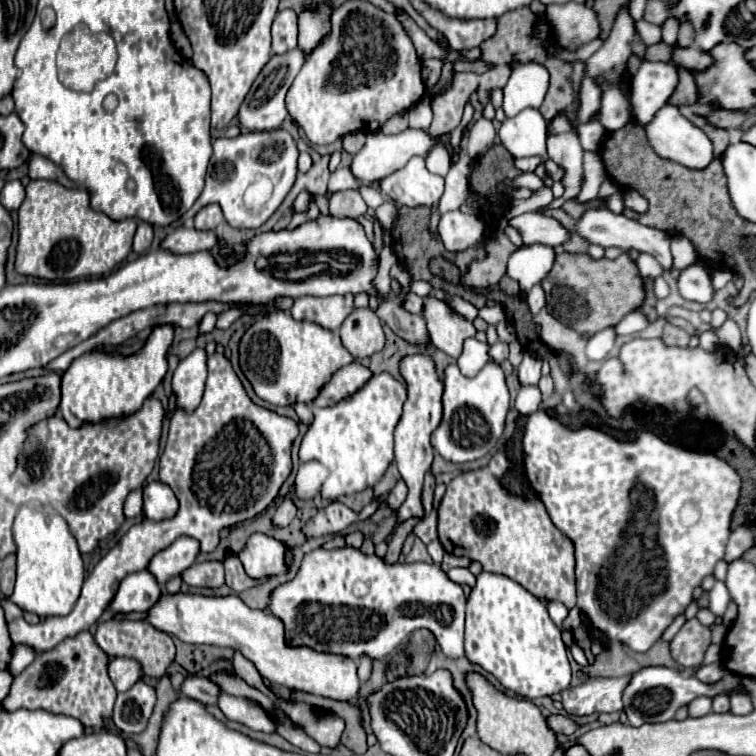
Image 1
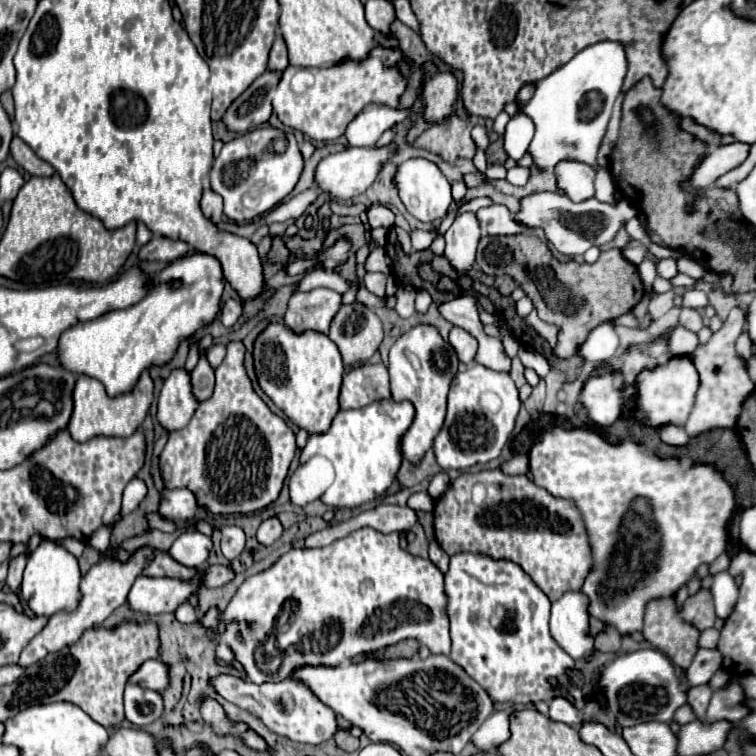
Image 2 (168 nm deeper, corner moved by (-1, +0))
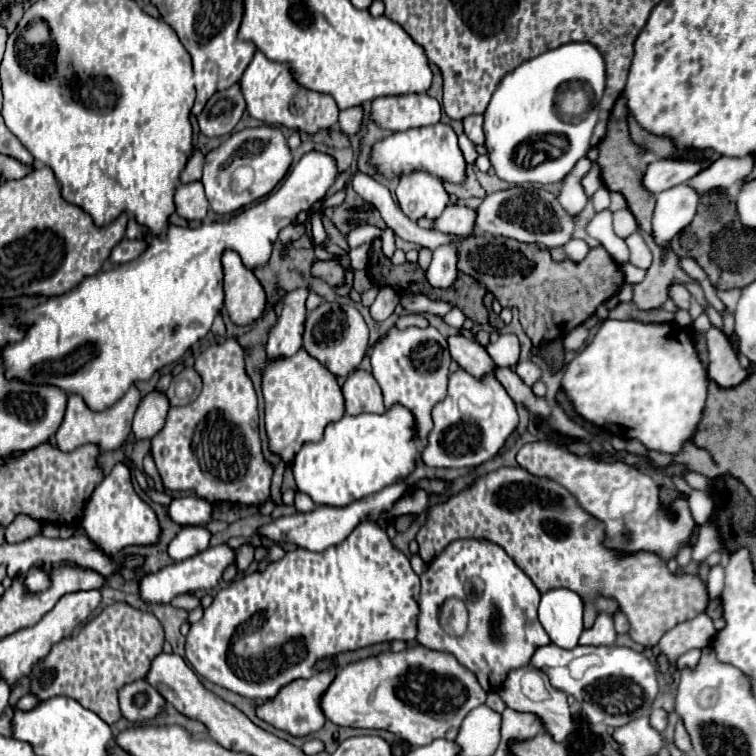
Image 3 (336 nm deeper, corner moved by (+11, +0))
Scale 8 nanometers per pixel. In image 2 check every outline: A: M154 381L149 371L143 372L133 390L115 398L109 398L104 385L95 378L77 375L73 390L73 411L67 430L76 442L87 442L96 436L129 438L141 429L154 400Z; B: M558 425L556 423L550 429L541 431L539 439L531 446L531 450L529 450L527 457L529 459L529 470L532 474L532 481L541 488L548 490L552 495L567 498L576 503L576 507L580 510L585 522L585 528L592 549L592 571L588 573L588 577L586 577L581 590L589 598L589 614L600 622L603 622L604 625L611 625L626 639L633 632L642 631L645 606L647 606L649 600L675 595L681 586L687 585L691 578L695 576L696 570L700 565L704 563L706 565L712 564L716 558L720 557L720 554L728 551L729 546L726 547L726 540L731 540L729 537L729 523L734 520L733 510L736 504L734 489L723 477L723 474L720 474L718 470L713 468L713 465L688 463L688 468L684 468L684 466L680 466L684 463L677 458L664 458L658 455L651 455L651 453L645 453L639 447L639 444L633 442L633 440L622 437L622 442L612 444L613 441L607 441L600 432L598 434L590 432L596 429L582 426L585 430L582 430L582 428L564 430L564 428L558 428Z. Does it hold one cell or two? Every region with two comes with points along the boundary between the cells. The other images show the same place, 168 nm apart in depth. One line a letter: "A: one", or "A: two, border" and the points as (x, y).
A: one
B: one

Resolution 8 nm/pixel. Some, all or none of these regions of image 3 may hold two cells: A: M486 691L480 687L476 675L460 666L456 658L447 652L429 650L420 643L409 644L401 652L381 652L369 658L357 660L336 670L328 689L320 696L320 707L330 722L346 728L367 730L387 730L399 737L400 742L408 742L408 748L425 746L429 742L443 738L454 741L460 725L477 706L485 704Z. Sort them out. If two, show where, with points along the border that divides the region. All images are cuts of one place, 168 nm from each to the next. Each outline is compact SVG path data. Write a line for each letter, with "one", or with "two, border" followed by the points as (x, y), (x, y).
A: one

